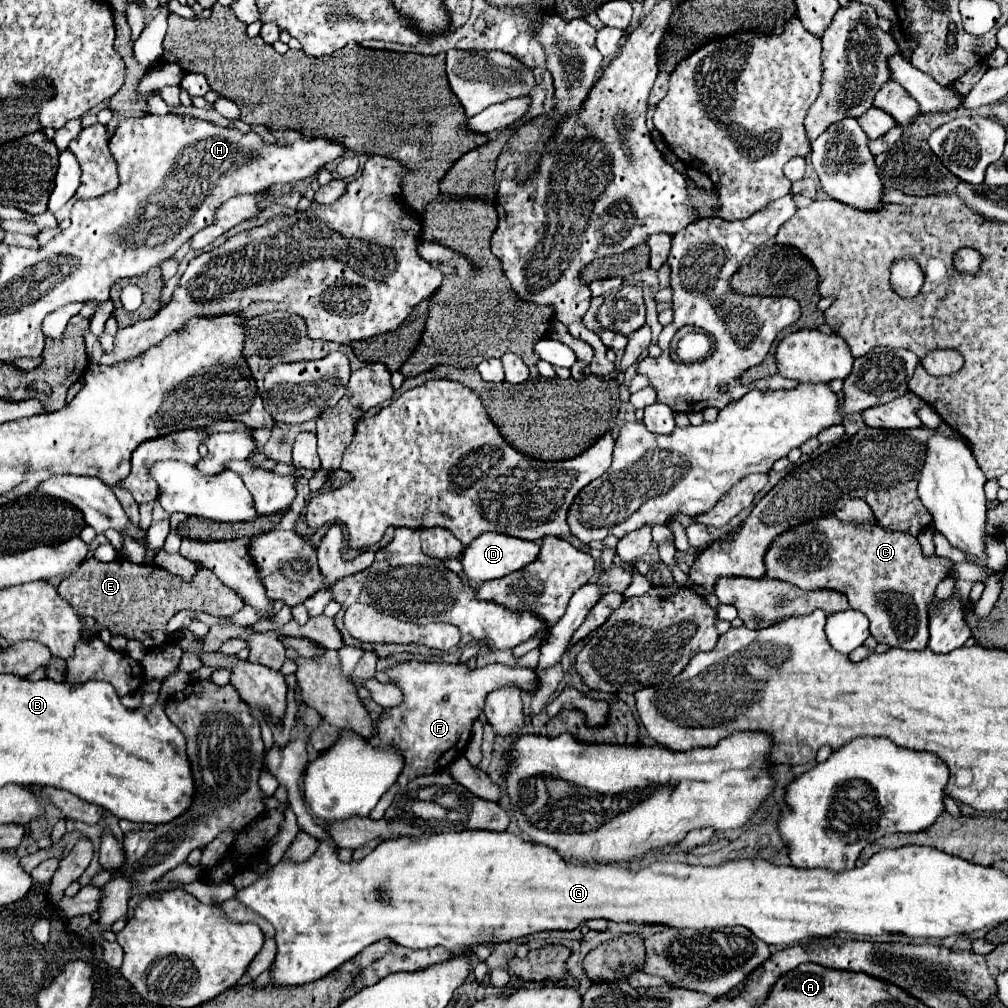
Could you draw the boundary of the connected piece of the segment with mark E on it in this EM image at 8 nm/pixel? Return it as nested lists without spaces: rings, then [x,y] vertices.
[[[90,558],[82,562],[74,574],[66,576],[60,582],[58,592],[80,614],[82,622],[86,618],[94,618],[94,626],[82,632],[84,640],[98,636],[106,628],[112,634],[142,642],[146,650],[152,650],[170,642],[164,634],[166,624],[182,608],[208,612],[212,616],[223,619],[239,612],[244,606],[242,598],[222,584],[208,568],[196,572],[194,580],[186,584],[166,569],[150,566],[150,564],[134,564],[126,558],[124,560],[118,558],[108,564],[96,558]]]

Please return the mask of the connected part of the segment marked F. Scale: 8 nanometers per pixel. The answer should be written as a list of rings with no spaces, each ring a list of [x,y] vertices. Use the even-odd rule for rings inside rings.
[[[402,662],[386,670],[388,676],[396,682],[396,686],[404,692],[404,702],[396,708],[388,708],[376,728],[378,734],[370,740],[372,746],[380,748],[396,748],[404,756],[404,768],[396,780],[396,784],[380,798],[380,802],[370,812],[372,820],[380,820],[386,808],[392,804],[394,794],[398,788],[406,786],[410,780],[440,772],[442,768],[450,766],[458,756],[464,754],[472,724],[482,714],[484,700],[492,690],[504,686],[516,686],[518,690],[536,692],[540,688],[540,680],[534,670],[522,666],[502,666],[502,664],[488,664],[484,668],[468,668],[466,664],[446,664],[446,662]]]

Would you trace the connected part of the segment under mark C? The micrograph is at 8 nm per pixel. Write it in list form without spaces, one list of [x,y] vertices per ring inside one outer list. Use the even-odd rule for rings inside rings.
[[[834,514],[818,520],[802,522],[782,536],[774,538],[766,556],[766,578],[790,582],[802,590],[834,590],[848,598],[852,610],[864,612],[870,620],[870,632],[880,644],[902,650],[922,650],[928,646],[928,606],[934,598],[936,586],[950,576],[954,562],[942,556],[924,556],[918,540],[906,532],[890,532],[878,524],[858,524],[838,520]]]

